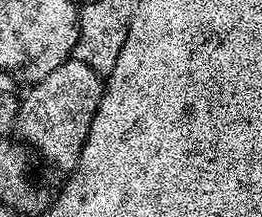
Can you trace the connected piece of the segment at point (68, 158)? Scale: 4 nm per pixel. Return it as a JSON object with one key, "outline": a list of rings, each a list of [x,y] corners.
{"outline":[[[69,59],[61,62],[53,74],[45,74],[41,82],[30,85],[27,93],[19,100],[19,122],[17,136],[28,149],[40,152],[57,171],[70,174],[81,158],[81,150],[89,138],[89,126],[93,126],[93,114],[97,114],[97,106],[103,97],[104,77],[98,76],[93,69],[85,66],[85,62]]]}

